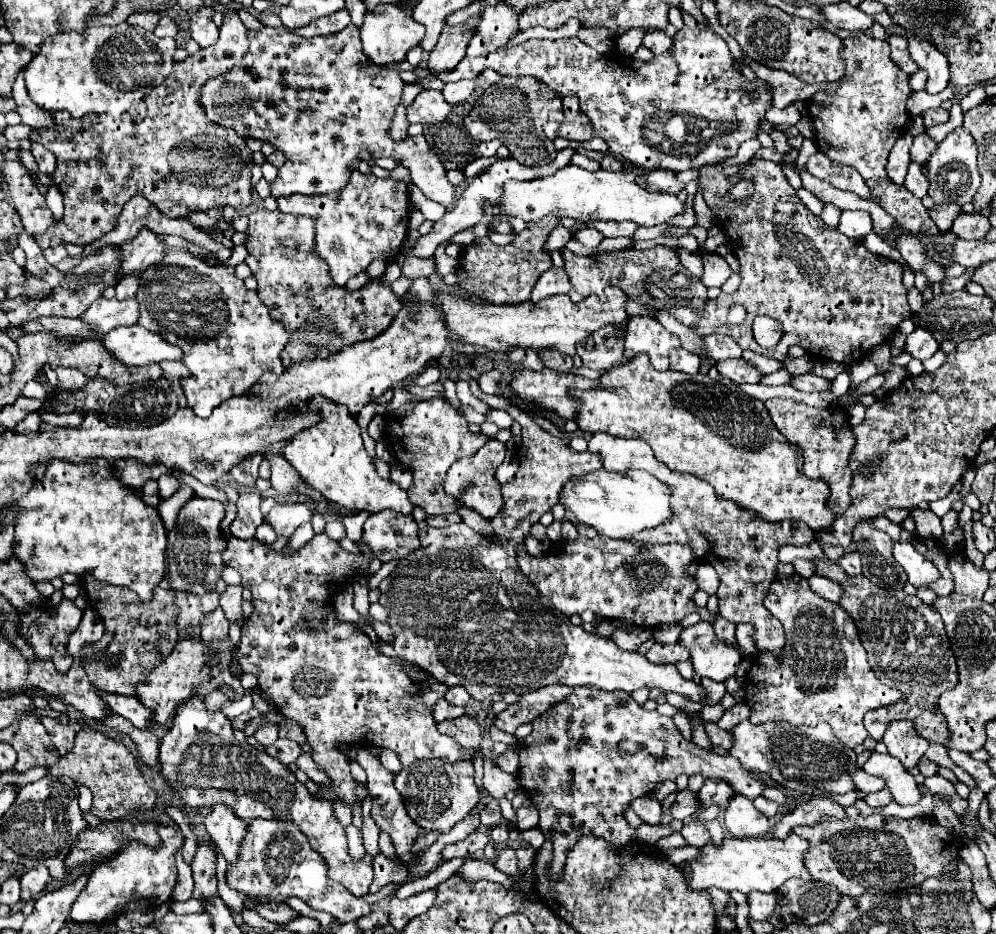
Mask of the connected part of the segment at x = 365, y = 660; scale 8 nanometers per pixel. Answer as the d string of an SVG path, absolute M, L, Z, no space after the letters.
M315 534L301 550L293 556L285 558L281 552L271 552L259 540L239 540L229 538L227 550L223 552L225 564L233 566L241 574L241 586L249 588L253 594L253 614L243 628L241 644L235 650L235 656L243 668L243 672L255 674L259 680L259 688L263 694L271 698L277 710L295 720L303 732L307 734L307 744L311 746L311 758L327 772L329 784L319 784L319 792L311 794L317 800L341 802L349 808L363 806L367 798L367 788L359 784L349 770L349 756L343 752L343 746L359 744L365 740L365 746L379 746L393 750L401 766L407 768L417 760L439 758L443 762L459 762L469 760L471 752L459 746L451 736L443 736L437 730L437 722L433 718L433 704L445 696L447 686L433 676L429 680L419 682L413 678L405 664L399 658L385 656L375 650L369 636L355 630L349 622L339 622L333 610L333 593L340 585L347 582L349 574L357 572L361 566L369 564L367 556L355 556L345 552L337 540L331 540L327 534Z

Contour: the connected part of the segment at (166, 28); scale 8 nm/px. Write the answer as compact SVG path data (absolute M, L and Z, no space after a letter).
M163 16L159 26L155 28L155 34L157 36L171 36L171 38L177 38L179 34L179 28L177 28L177 22L171 18L171 16Z

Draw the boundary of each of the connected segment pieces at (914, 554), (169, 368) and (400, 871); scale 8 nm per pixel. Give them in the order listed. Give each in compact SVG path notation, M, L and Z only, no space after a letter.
M897 542L893 546L893 556L903 566L909 576L909 582L915 588L929 588L935 580L939 580L939 570L935 568L935 564L931 564L931 560L919 554L913 544Z
M163 360L159 366L161 366L161 370L163 370L163 378L167 378L167 380L173 384L173 388L177 390L177 394L181 396L181 408L185 408L187 402L185 402L185 396L183 396L181 386L179 386L179 380L181 380L183 376L189 376L185 364L183 364L183 362L169 362L169 360Z
M379 854L375 860L373 860L373 868L375 868L375 878L373 878L373 888L381 888L385 886L387 882L405 882L407 880L407 870L403 868L403 864L397 864L389 858L385 858L383 854Z

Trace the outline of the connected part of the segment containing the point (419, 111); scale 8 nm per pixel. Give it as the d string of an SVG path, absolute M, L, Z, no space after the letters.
M423 90L407 108L407 120L419 122L419 124L429 124L429 126L441 126L453 106L445 102L441 90Z

